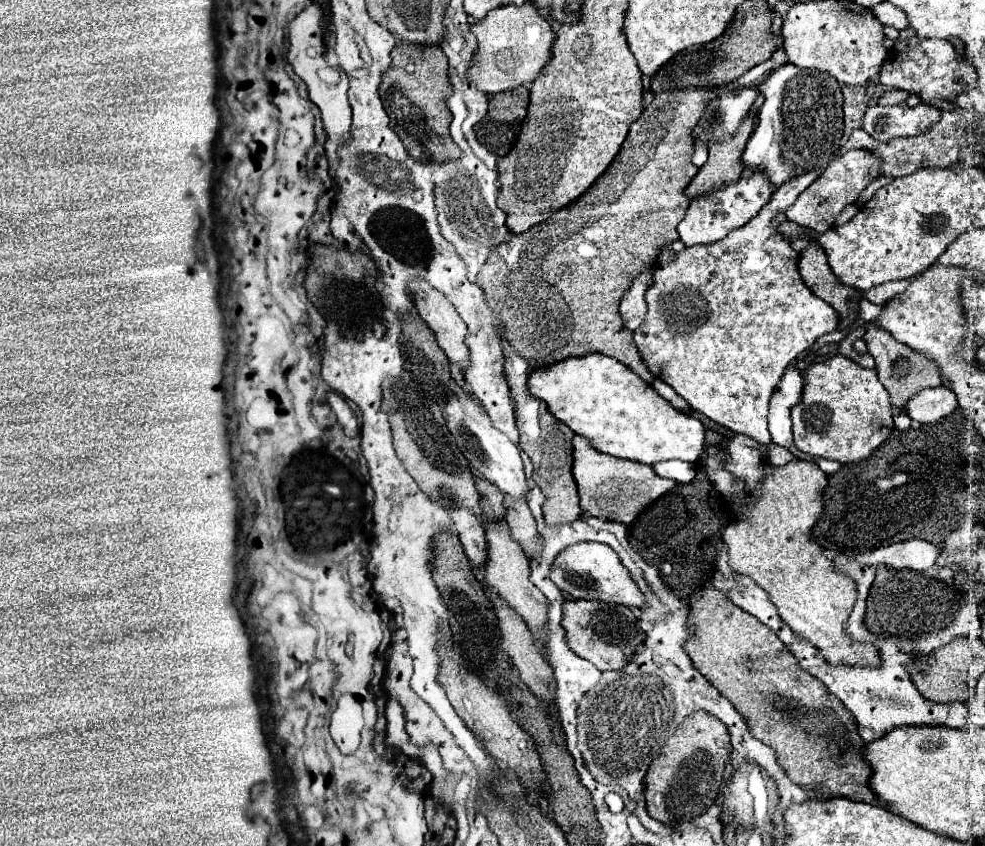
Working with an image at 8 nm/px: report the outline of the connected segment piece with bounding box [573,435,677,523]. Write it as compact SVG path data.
M581 435L573 437L573 457L575 457L573 477L579 487L581 509L583 513L599 519L631 523L647 505L651 505L655 499L659 499L663 493L671 491L677 485L673 479L659 477L653 465L635 463L635 461L617 459L617 457L599 453L591 445L591 441L587 441Z

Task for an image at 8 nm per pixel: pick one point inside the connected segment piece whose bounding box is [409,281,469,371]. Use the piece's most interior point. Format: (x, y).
(433, 308)

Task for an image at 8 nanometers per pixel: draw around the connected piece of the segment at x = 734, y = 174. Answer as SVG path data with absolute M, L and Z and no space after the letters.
M749 113L741 121L741 125L735 131L735 137L731 137L731 141L725 141L725 143L711 141L707 163L699 169L697 177L691 181L691 185L685 191L689 195L689 199L695 199L703 193L711 193L713 189L719 189L741 177L741 173L745 171L741 155L753 133L753 125L755 125L755 115Z

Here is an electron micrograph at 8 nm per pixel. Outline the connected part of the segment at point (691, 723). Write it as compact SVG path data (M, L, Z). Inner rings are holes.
M693 711L663 745L645 775L645 801L653 819L665 825L683 823L695 819L713 805L723 783L725 761L731 753L731 737L725 727L727 725L723 725L715 715Z

